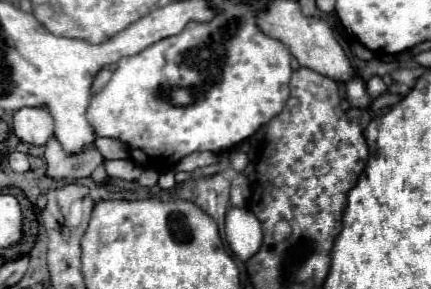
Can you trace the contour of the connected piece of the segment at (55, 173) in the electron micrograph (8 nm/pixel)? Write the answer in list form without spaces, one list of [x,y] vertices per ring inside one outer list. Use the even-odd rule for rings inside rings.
[[[51,138],[47,144],[45,144],[45,162],[47,162],[47,168],[45,168],[45,178],[51,178],[51,180],[69,180],[69,182],[75,182],[79,178],[87,178],[91,176],[91,172],[103,164],[103,156],[91,148],[83,154],[77,154],[77,156],[67,156],[59,142],[55,142],[55,138]]]

